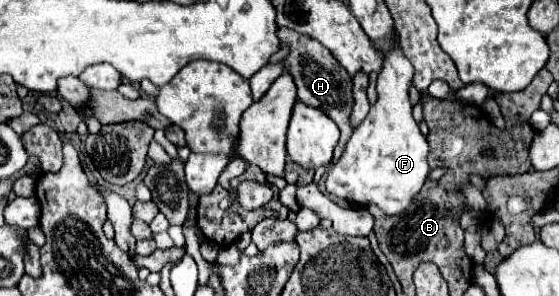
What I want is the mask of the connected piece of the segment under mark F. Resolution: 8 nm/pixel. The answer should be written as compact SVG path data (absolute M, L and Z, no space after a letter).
M392 43L392 49L384 55L384 63L378 73L376 103L370 107L366 119L354 129L342 157L332 163L326 173L324 185L330 195L336 195L350 205L378 205L386 215L398 215L410 207L430 173L426 161L428 141L412 117L412 103L408 97L412 77L412 63L404 55L402 47Z

